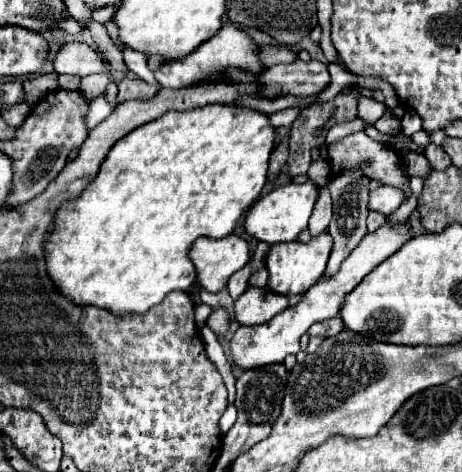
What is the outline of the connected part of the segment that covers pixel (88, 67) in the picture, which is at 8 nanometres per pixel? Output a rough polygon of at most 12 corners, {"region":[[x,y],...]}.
{"region":[[66,43],[54,71],[68,75],[108,73],[108,63],[86,43]]}

